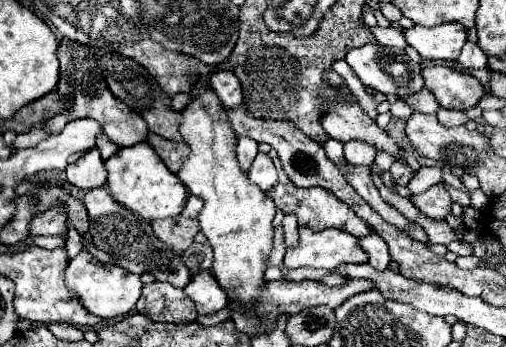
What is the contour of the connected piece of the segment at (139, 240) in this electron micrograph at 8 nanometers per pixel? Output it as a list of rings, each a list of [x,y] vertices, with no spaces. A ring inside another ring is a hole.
[[[104,187],[90,189],[84,197],[84,205],[88,209],[90,233],[94,237],[94,245],[102,249],[104,253],[108,253],[118,267],[124,267],[130,273],[138,273],[138,275],[152,273],[158,281],[168,281],[170,285],[180,287],[180,289],[184,289],[192,281],[194,273],[186,267],[182,255],[172,251],[172,247],[164,247],[164,243],[156,239],[150,227],[150,221],[140,219],[140,215],[136,215],[134,211],[116,203],[110,197],[108,189]]]

